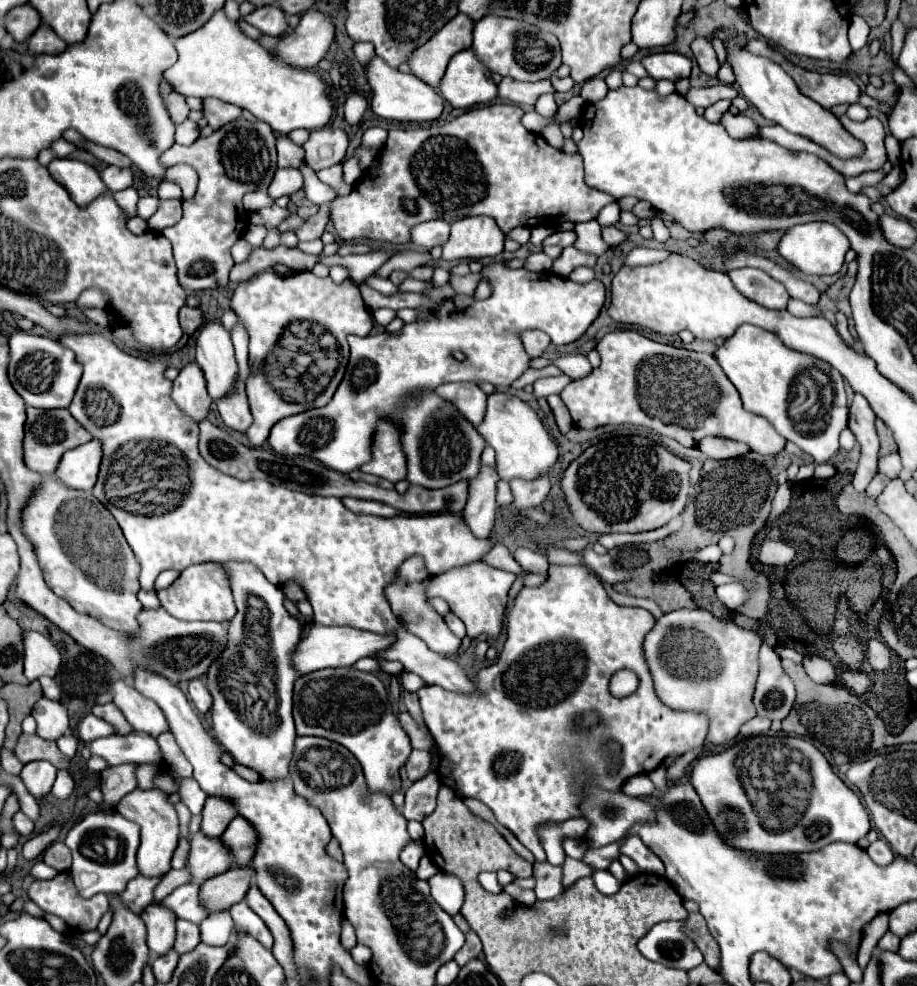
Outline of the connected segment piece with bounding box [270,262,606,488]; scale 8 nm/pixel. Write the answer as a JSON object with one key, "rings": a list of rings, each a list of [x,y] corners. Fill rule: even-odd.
{"rings":[[[502,262],[490,264],[490,268],[486,268],[486,278],[492,282],[492,296],[486,300],[476,300],[474,296],[458,294],[450,288],[448,282],[444,286],[436,286],[430,280],[428,288],[422,294],[428,300],[432,300],[432,306],[418,308],[418,322],[404,324],[404,328],[394,334],[382,332],[376,336],[370,334],[366,338],[348,336],[350,362],[332,400],[324,408],[306,410],[302,414],[280,420],[270,432],[272,450],[282,456],[310,456],[336,472],[348,474],[372,460],[374,428],[378,426],[380,420],[384,420],[386,416],[390,418],[392,414],[392,420],[398,420],[402,428],[400,442],[408,460],[406,480],[410,484],[418,484],[424,488],[444,488],[448,484],[474,478],[480,472],[482,466],[480,456],[486,442],[478,434],[478,430],[462,414],[458,414],[458,408],[452,408],[434,390],[446,382],[474,382],[474,384],[492,382],[494,386],[508,388],[518,376],[522,376],[522,372],[528,368],[530,362],[530,356],[526,356],[526,350],[522,346],[520,332],[542,328],[552,338],[554,344],[576,342],[588,330],[588,326],[598,318],[606,302],[606,290],[600,280],[578,284],[572,282],[570,278],[560,278],[552,274],[550,276],[544,274],[544,278],[534,278],[528,270],[524,268],[510,270]],[[454,352],[464,352],[466,360],[464,362],[456,360]]]}

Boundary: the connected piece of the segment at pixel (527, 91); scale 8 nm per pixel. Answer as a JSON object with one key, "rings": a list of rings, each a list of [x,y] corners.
{"rings":[[[502,78],[502,82],[498,84],[498,96],[506,102],[514,102],[514,104],[526,104],[526,106],[534,106],[536,100],[546,94],[546,92],[554,92],[550,80],[542,80],[542,82],[520,82],[514,78]]]}

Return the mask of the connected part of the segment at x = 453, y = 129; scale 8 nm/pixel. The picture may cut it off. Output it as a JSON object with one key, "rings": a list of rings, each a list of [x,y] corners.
{"rings":[[[490,104],[490,106],[480,106],[474,108],[470,112],[464,112],[462,116],[454,118],[452,122],[446,122],[444,126],[430,126],[430,128],[420,128],[420,130],[390,130],[388,132],[388,140],[384,144],[384,148],[380,150],[380,168],[374,174],[366,174],[362,180],[358,180],[358,184],[352,188],[350,194],[346,196],[338,196],[332,200],[332,222],[336,226],[338,236],[342,236],[342,240],[354,240],[354,238],[370,238],[370,240],[380,240],[380,242],[392,242],[392,244],[404,244],[410,242],[410,230],[426,220],[448,220],[450,224],[466,218],[466,216],[490,216],[496,220],[496,224],[500,226],[502,232],[510,232],[516,226],[526,226],[526,228],[534,228],[534,226],[546,226],[546,228],[556,228],[560,220],[570,220],[570,222],[588,222],[588,220],[596,220],[600,210],[610,204],[616,202],[614,196],[608,196],[606,192],[600,192],[596,188],[590,188],[584,182],[584,168],[582,168],[582,160],[580,154],[574,156],[566,156],[562,150],[552,148],[540,134],[536,132],[528,132],[522,122],[522,108],[514,106],[514,104]]]}

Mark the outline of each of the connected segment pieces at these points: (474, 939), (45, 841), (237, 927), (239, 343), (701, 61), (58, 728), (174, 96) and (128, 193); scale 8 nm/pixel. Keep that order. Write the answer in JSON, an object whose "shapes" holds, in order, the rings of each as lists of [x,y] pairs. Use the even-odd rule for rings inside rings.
{"shapes":[[[[456,914],[454,916],[454,922],[456,922],[456,926],[464,932],[464,936],[466,936],[466,944],[460,948],[460,952],[456,952],[456,956],[454,956],[454,960],[460,964],[460,966],[464,966],[464,964],[468,964],[472,958],[478,958],[480,956],[480,952],[482,952],[482,942],[480,942],[480,938],[478,938],[478,934],[468,926],[468,922],[464,920],[464,916],[462,914]]],[[[54,825],[48,829],[48,832],[30,838],[30,840],[22,846],[22,856],[24,856],[26,860],[34,860],[36,856],[40,856],[40,854],[46,850],[46,846],[50,846],[50,844],[58,838],[60,830],[60,825]]],[[[238,902],[232,906],[232,918],[234,918],[234,934],[248,934],[256,938],[264,948],[272,948],[272,934],[264,920],[252,912],[252,908],[244,902]]],[[[236,326],[232,332],[232,342],[234,342],[234,350],[236,350],[236,360],[240,366],[240,380],[246,382],[248,374],[250,374],[250,366],[248,366],[248,332],[244,326]]],[[[696,38],[692,42],[692,52],[694,52],[694,58],[698,62],[698,66],[708,74],[708,76],[716,76],[720,64],[718,64],[718,58],[716,58],[716,52],[712,48],[712,44],[706,40],[706,38]]],[[[42,698],[36,706],[32,716],[38,722],[38,734],[46,740],[58,740],[70,730],[70,718],[66,712],[66,706],[56,700]]],[[[162,82],[162,96],[164,96],[164,102],[168,106],[168,112],[170,112],[172,120],[176,124],[184,122],[188,118],[188,114],[190,114],[190,108],[186,104],[186,96],[180,96],[178,92],[174,92],[170,82]]],[[[126,188],[126,190],[120,190],[120,192],[116,192],[114,194],[114,198],[116,198],[116,202],[128,212],[128,218],[132,216],[132,214],[136,214],[136,202],[138,202],[138,192],[136,192],[136,188]]]]}

